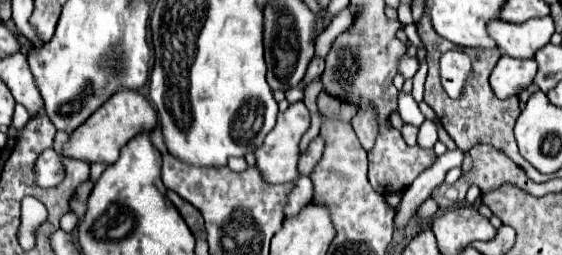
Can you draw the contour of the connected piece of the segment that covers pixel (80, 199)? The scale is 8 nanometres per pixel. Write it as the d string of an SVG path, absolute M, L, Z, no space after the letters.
M84 181L84 183L76 189L76 193L74 193L72 201L70 201L72 211L74 211L78 217L84 217L84 213L86 213L86 201L88 201L88 197L90 197L90 193L92 193L92 187L94 187L92 181Z

